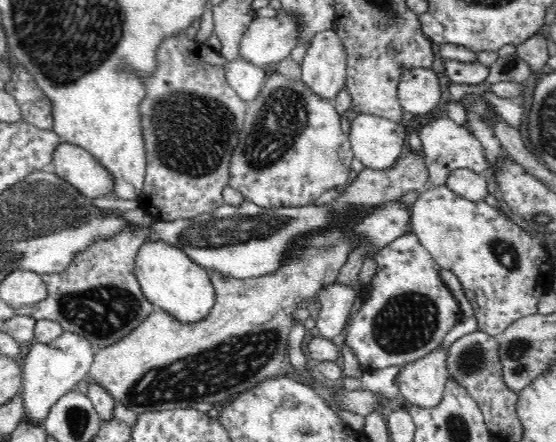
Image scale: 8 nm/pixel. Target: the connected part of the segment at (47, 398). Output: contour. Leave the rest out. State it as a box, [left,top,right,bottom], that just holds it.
[21,332,95,425]

